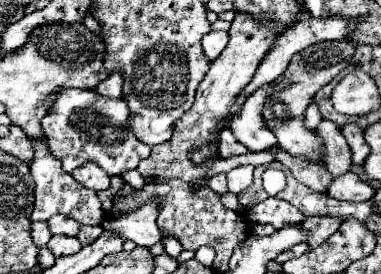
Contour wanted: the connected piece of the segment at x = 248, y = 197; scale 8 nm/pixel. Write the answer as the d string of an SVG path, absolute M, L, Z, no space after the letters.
M260 165L260 167L256 167L256 171L254 171L254 183L252 183L244 193L238 195L240 205L244 205L244 207L254 207L256 203L268 199L268 193L266 193L264 187L262 187L262 173L264 173L266 169L270 169L270 167L274 167L274 165Z

